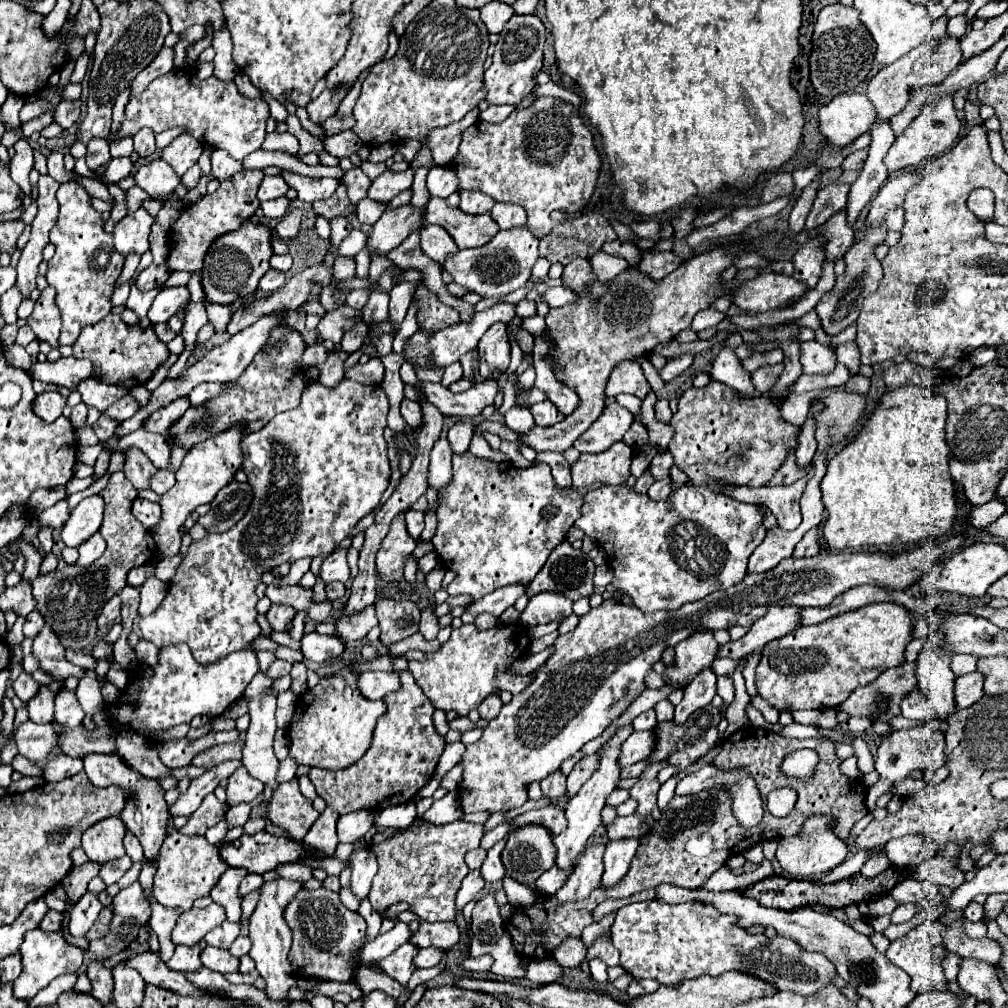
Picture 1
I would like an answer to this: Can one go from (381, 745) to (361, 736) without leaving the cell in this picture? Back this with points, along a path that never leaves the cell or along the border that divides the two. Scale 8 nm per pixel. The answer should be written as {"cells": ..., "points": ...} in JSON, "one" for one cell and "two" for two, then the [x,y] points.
{"cells":"two","points":[[310,767],[336,771],[349,768],[352,764],[355,764],[368,751],[369,745],[372,743],[376,722],[385,712],[383,699]]}

